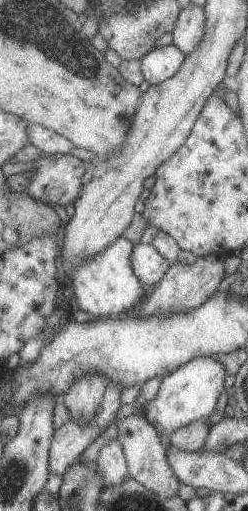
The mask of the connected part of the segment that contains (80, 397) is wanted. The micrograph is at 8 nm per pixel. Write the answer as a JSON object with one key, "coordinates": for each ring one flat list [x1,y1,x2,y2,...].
{"coordinates":[[91,374,80,377,63,396,77,423,91,423,103,405,109,382,104,375]]}

